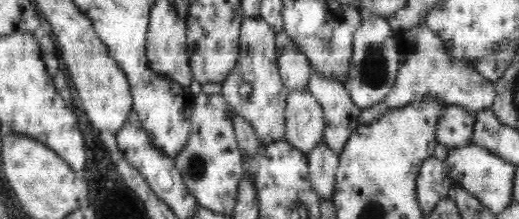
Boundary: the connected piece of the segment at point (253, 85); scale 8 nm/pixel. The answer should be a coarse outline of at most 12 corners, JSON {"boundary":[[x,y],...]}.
{"boundary":[[242,20],[221,95],[260,143],[285,139],[276,32]]}

